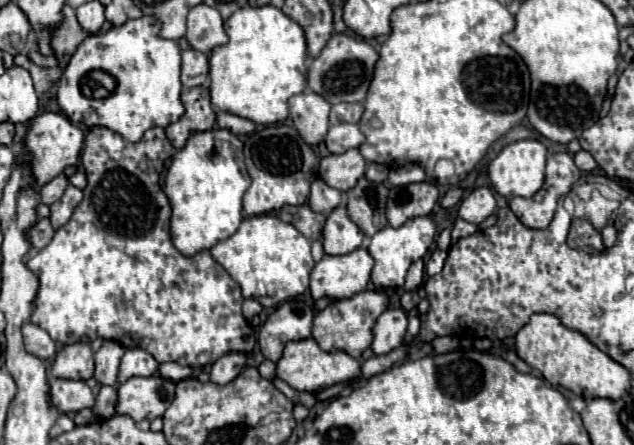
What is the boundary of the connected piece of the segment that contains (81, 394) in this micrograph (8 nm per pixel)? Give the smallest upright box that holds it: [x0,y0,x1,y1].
[48,375,94,413]

